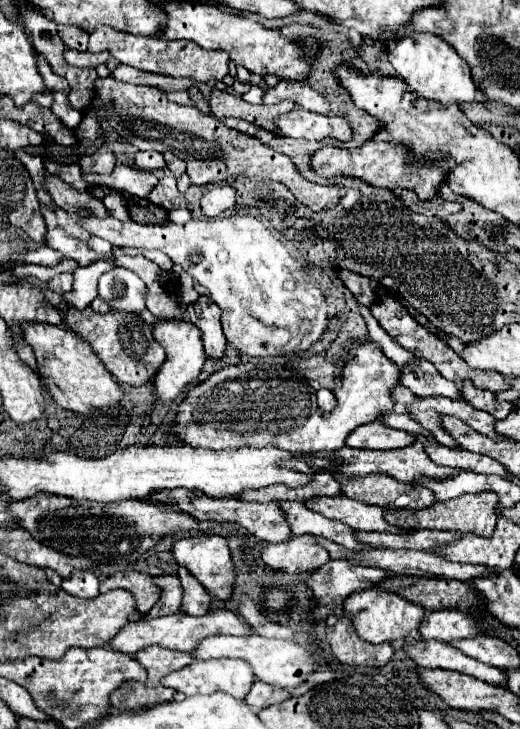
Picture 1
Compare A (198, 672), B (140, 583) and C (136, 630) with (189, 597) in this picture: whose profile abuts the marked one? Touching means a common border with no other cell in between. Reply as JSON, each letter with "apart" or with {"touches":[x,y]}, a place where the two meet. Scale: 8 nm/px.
{"A":"apart","B":"apart","C":{"touches":[195,615]}}

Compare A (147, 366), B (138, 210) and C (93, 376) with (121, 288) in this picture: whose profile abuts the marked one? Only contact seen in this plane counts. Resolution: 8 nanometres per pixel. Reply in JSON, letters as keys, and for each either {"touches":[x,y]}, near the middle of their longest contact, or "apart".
{"A":{"touches":[125,311]},"B":"apart","C":"apart"}

